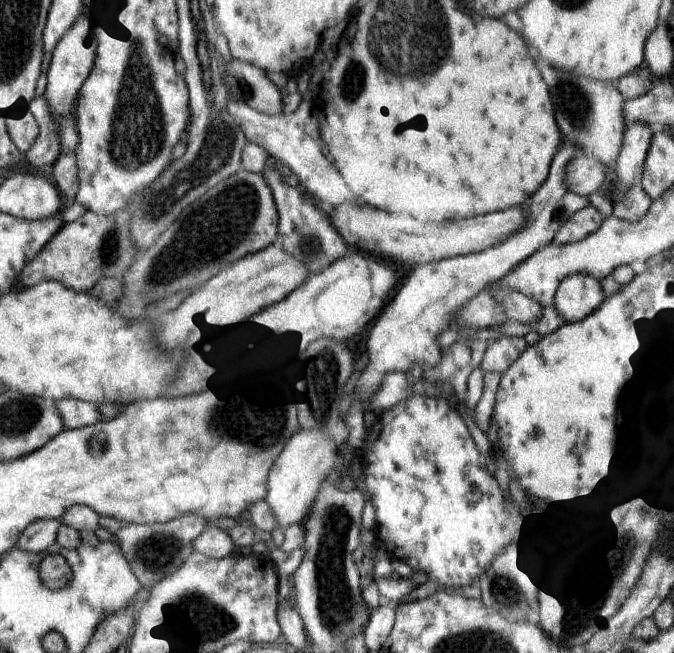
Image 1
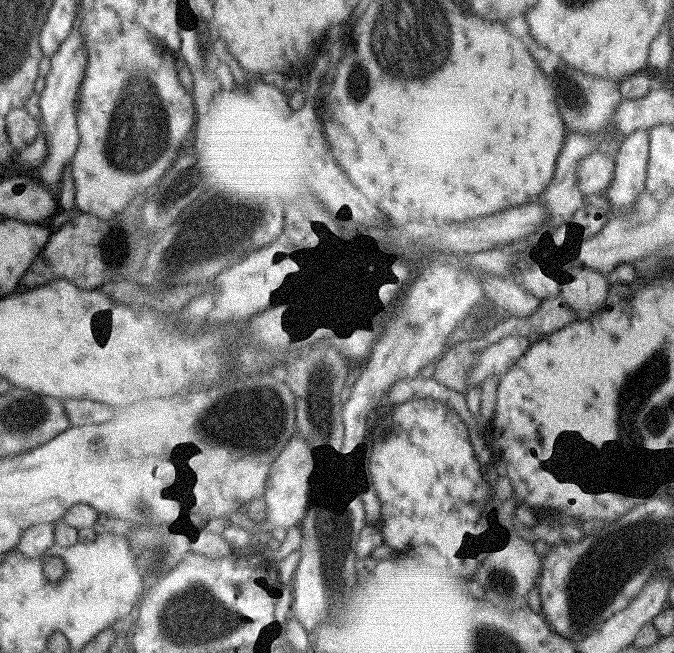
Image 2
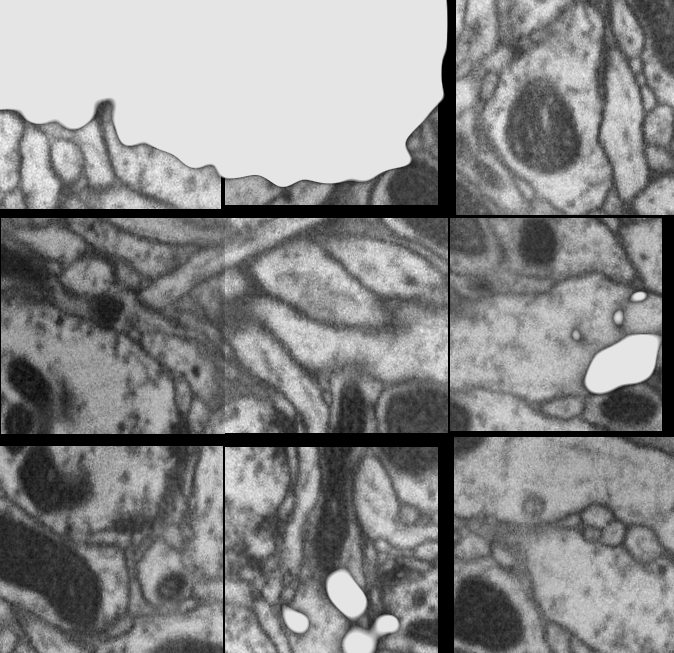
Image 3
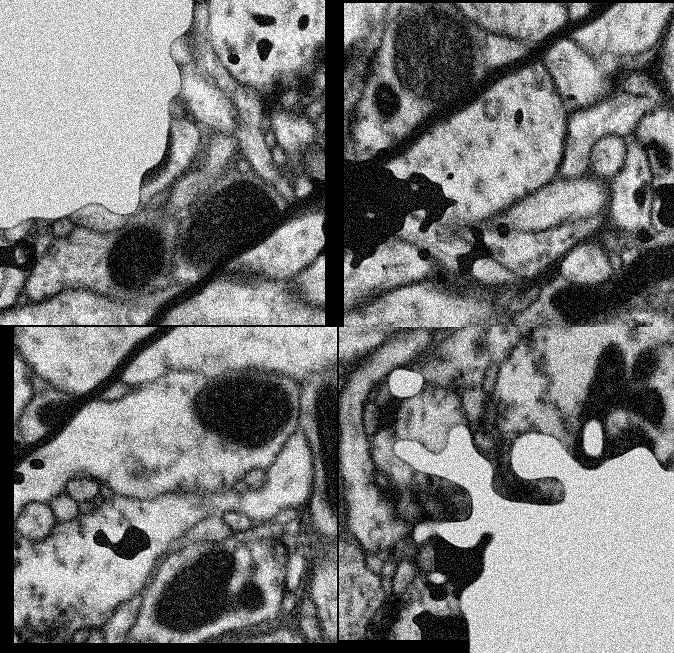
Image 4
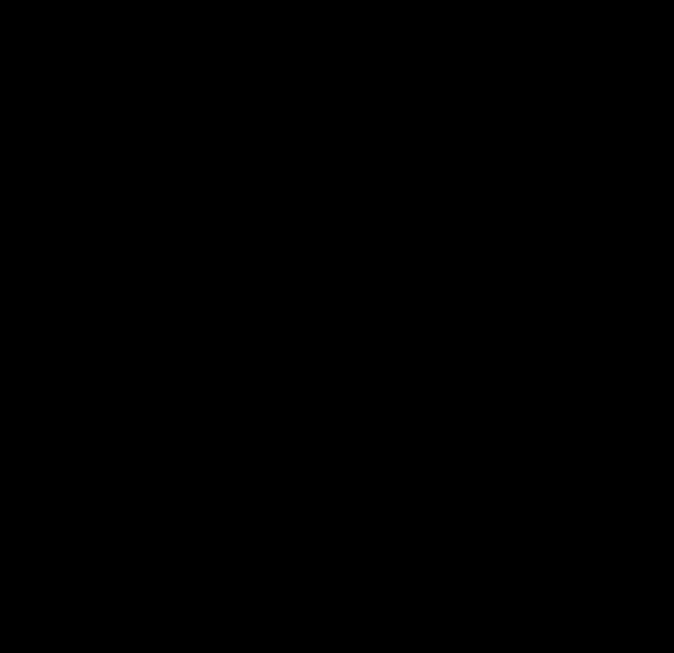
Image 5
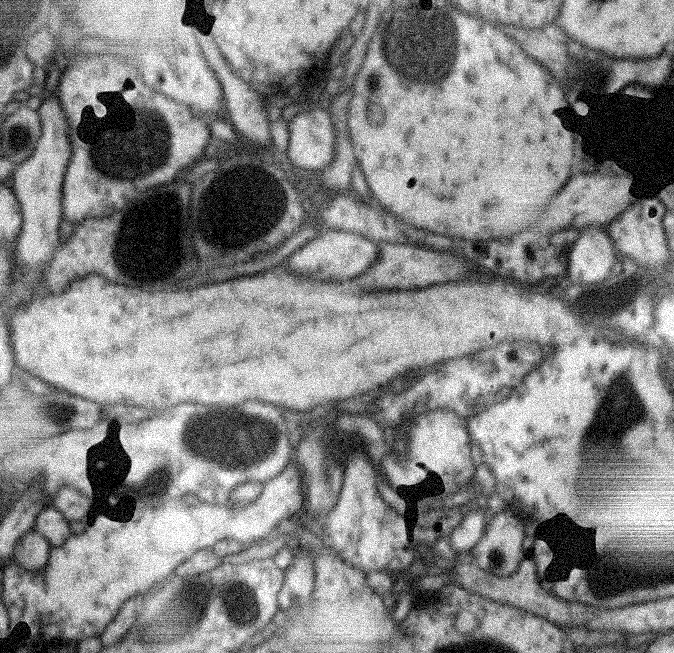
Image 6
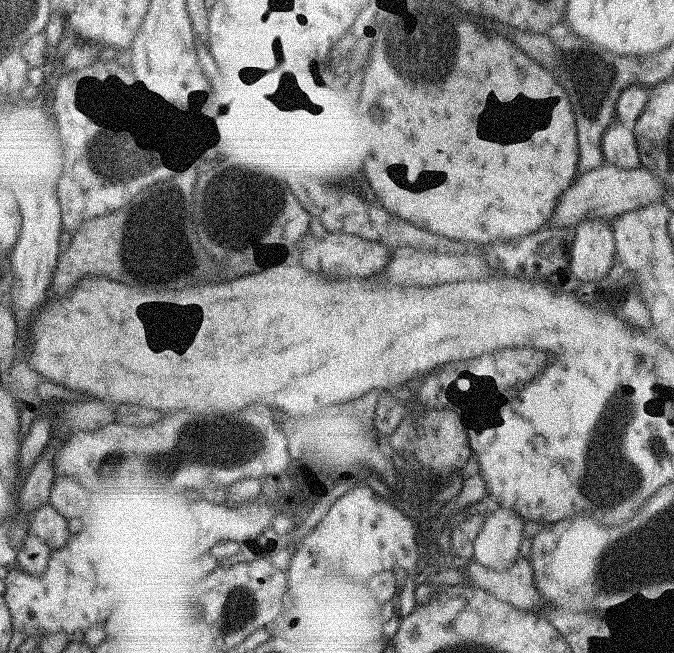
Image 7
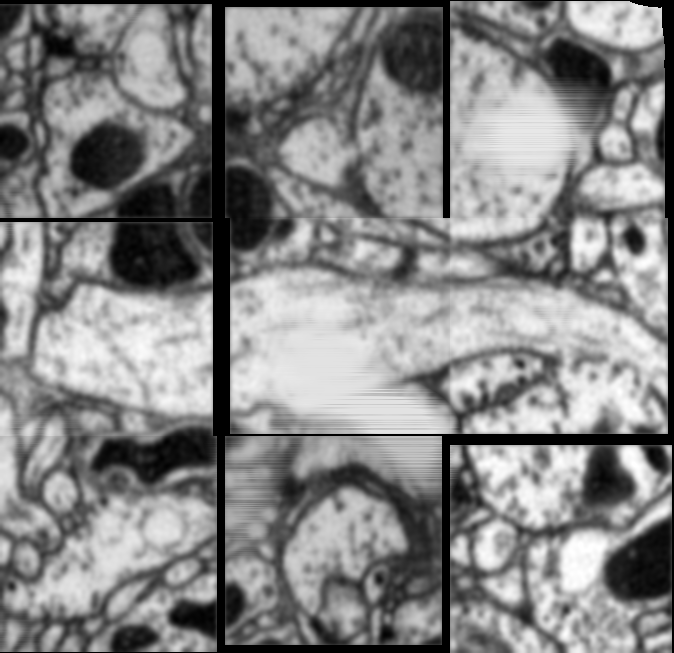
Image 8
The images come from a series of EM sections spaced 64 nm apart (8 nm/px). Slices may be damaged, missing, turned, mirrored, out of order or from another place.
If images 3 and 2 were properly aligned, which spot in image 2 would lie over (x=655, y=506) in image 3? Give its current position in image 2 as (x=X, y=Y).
(x=22, y=505)

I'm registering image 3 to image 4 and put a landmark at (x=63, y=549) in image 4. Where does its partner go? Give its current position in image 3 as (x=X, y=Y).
(x=618, y=573)

